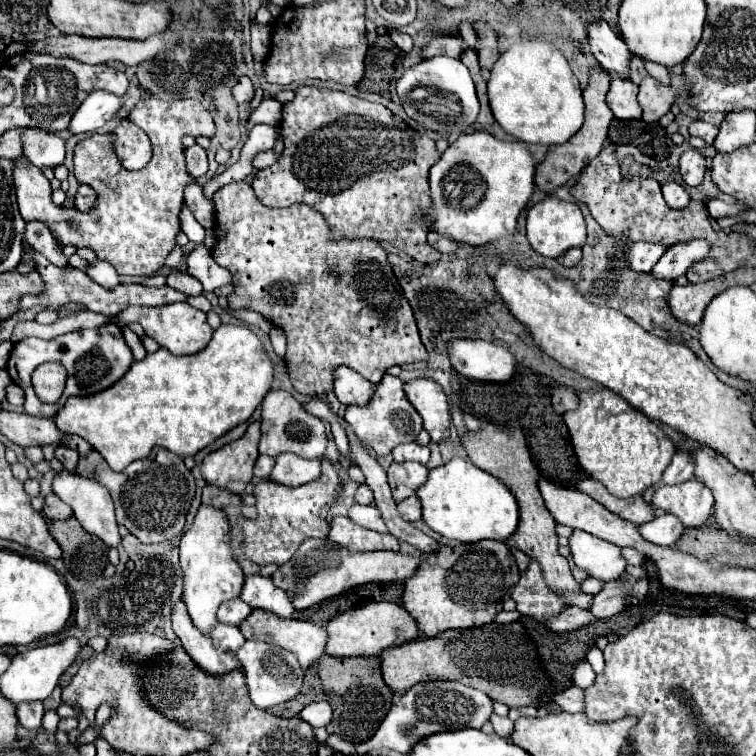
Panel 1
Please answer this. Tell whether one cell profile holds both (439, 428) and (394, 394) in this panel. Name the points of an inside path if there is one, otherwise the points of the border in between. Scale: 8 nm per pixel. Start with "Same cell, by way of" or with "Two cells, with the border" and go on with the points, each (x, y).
Two cells, with the border (406, 380), (404, 389), (408, 394), (411, 404), (421, 415), (424, 429)

